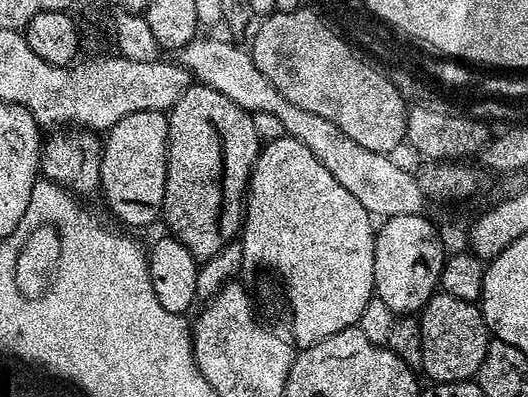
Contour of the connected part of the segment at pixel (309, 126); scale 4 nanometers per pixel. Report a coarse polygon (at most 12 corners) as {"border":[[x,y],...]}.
{"border":[[198,37],[179,62],[244,111],[279,117],[327,173],[387,220],[427,196],[393,160],[291,105],[246,48]]}

